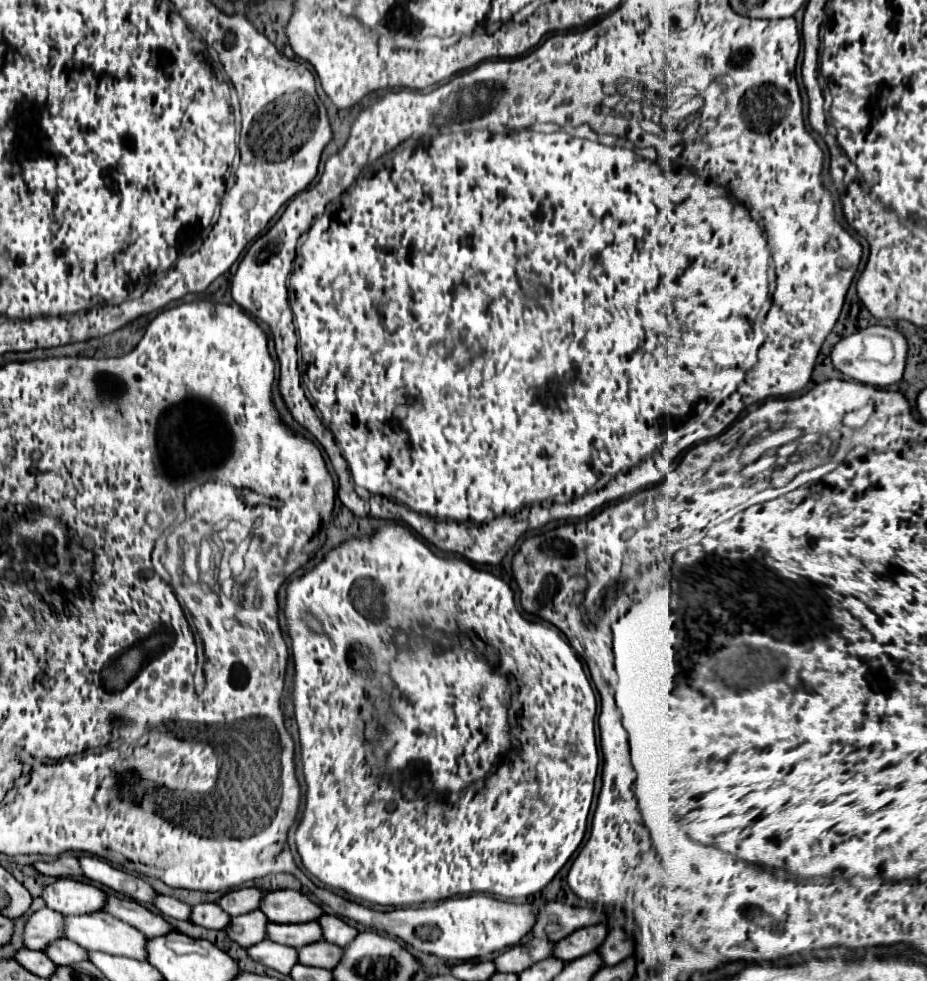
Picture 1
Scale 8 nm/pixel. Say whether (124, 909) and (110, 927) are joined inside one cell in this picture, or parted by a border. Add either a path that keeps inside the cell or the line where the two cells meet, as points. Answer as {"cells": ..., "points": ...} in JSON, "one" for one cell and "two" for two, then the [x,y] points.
{"cells":"two","points":[[105,911],[131,924],[140,932],[143,932],[149,939]]}

